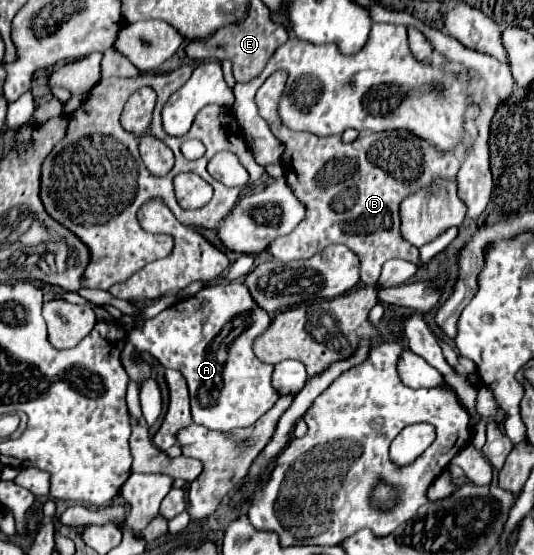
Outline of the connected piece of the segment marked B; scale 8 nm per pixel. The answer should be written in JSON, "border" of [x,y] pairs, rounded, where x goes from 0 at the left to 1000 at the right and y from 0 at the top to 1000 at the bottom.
{"border":[[[513,130],[483,162],[483,195],[487,195],[487,209],[506,223],[509,241],[532,259],[528,299],[536,310],[536,324],[551,353],[569,368],[573,393],[543,422],[509,432],[502,443],[502,454],[524,472],[543,472],[543,468],[573,468],[592,454],[599,454],[603,447],[610,447],[614,440],[648,440],[655,450],[667,454],[674,468],[674,508],[685,515],[704,515],[715,476],[734,465],[787,476],[783,447],[760,436],[749,418],[749,364],[768,350],[805,335],[813,324],[854,324],[861,292],[850,281],[850,274],[824,274],[801,252],[787,252],[764,234],[700,238],[700,241],[670,245],[655,259],[644,259],[637,245],[599,249],[577,238],[547,238],[524,223],[517,195],[509,195],[509,187],[521,187],[521,177],[524,177],[521,159],[532,162],[532,148],[536,148],[536,133]]]}

